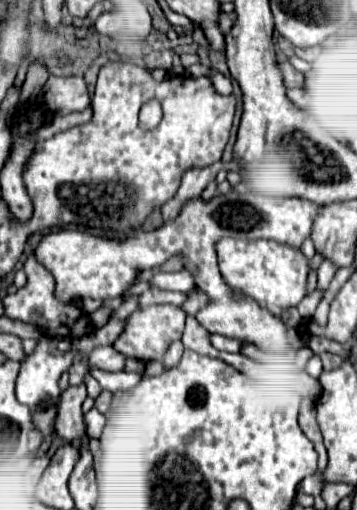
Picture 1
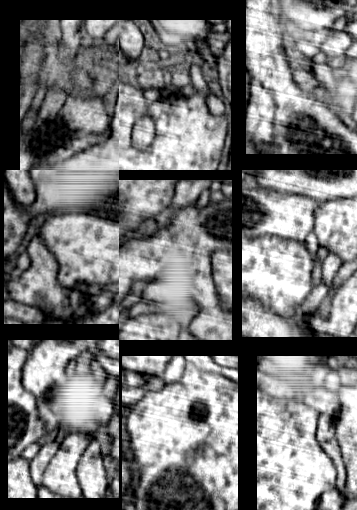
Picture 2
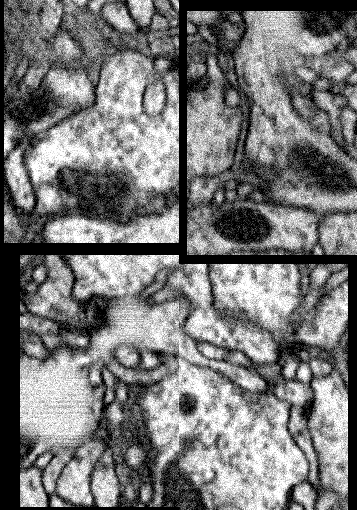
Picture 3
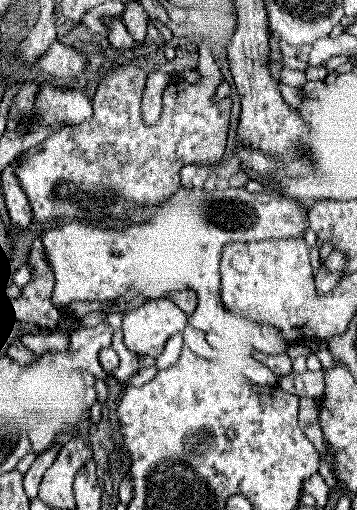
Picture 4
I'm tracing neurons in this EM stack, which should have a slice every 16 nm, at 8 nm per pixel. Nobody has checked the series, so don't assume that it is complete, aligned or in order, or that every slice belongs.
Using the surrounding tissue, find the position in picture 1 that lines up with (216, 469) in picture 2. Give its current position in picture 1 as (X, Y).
(214, 453)

